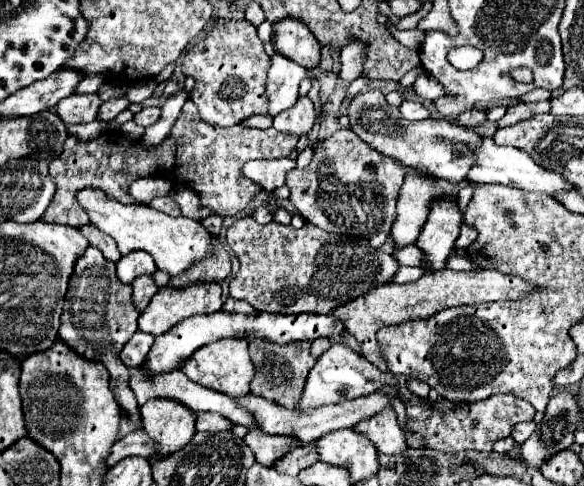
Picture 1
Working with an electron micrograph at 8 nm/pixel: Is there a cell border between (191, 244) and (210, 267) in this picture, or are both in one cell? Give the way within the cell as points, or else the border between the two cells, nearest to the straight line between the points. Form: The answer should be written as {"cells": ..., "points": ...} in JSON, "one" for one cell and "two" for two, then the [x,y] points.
{"cells":"two","points":[[172,277],[188,270],[197,260],[210,256],[211,234]]}

